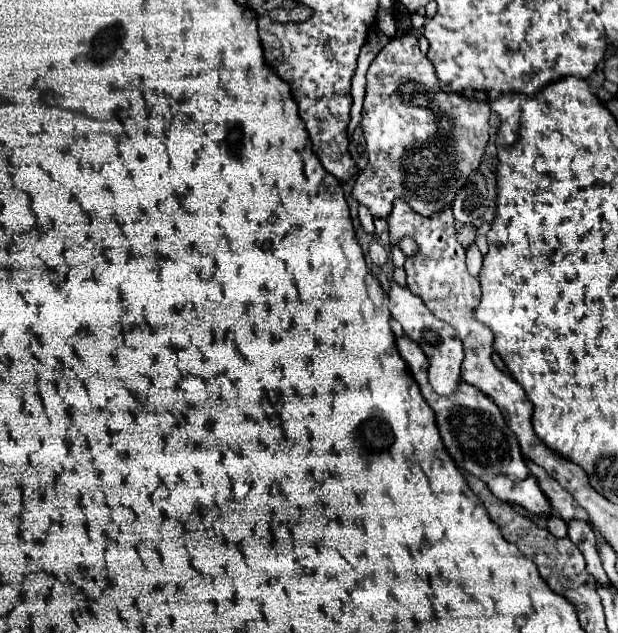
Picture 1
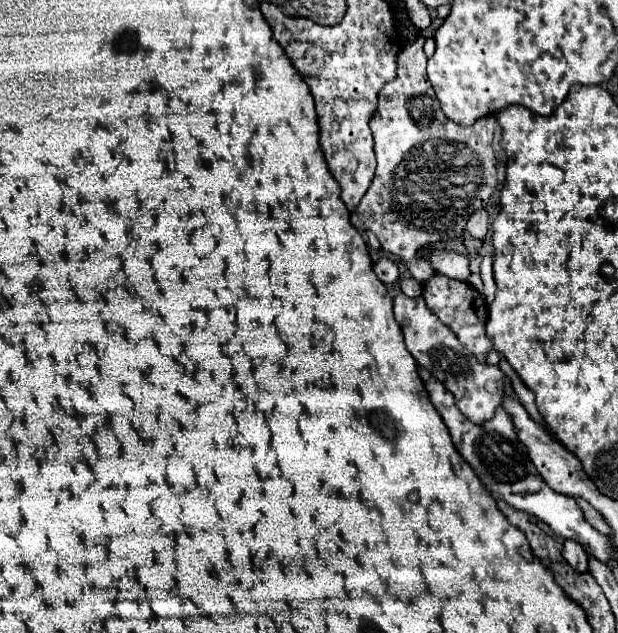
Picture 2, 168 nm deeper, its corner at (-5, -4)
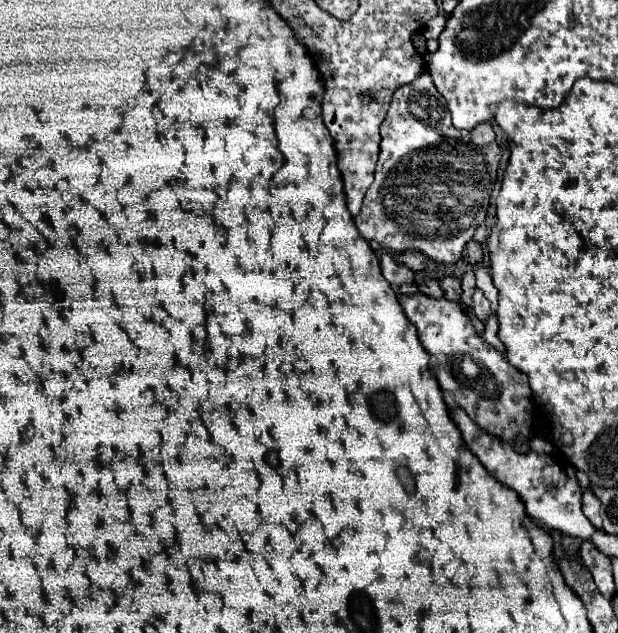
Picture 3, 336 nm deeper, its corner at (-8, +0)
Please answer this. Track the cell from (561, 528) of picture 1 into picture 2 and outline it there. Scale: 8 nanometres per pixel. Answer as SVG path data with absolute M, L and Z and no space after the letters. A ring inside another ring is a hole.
M569 539L565 541L563 557L565 557L565 561L567 561L575 571L579 571L579 573L585 573L587 567L589 567L589 557L587 557L587 553L585 553L583 547L581 547L579 543L575 543L575 541L569 541Z

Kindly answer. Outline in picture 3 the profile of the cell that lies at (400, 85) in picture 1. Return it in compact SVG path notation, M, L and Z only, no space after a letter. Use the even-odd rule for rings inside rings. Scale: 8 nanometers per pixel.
M422 71L416 81L402 85L392 95L390 109L380 127L380 159L376 165L376 179L370 185L362 211L354 217L360 235L366 241L378 241L382 247L400 255L416 249L438 263L454 263L462 257L464 245L472 239L476 227L484 223L490 193L496 183L500 161L500 147L496 143L490 123L480 123L472 131L454 129L444 97L432 85L428 71Z

